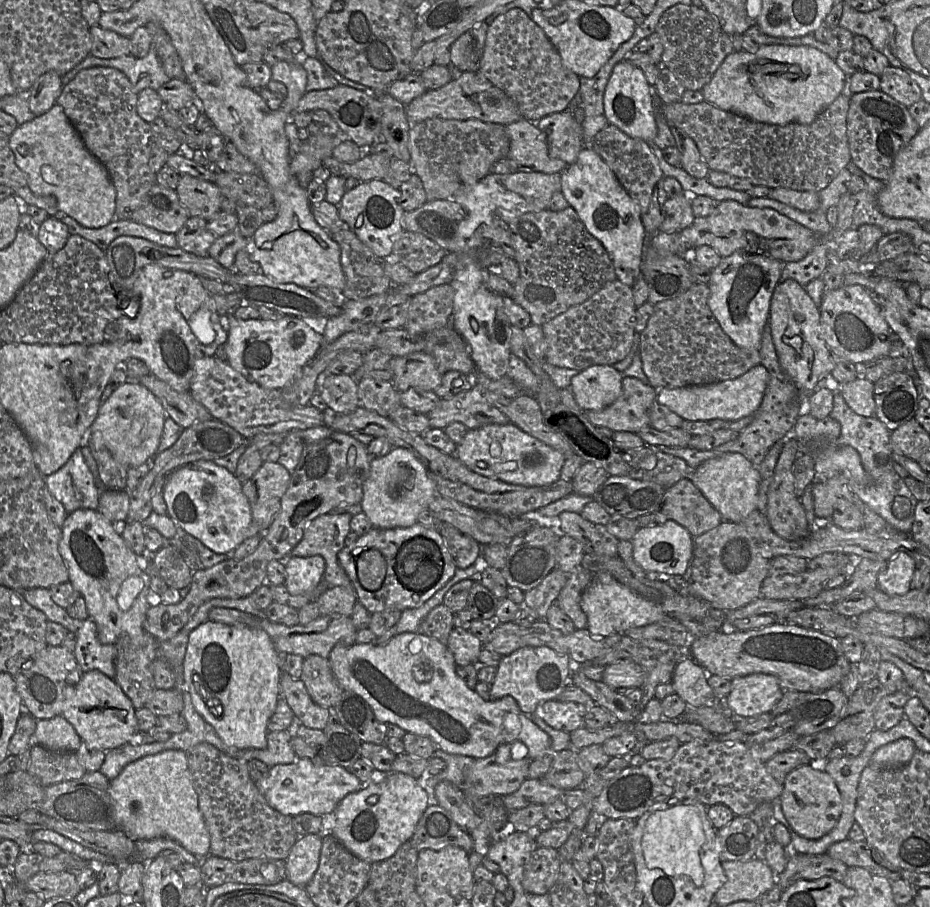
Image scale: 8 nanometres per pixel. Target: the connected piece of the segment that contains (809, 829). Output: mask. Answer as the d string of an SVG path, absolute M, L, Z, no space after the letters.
M812 762L791 771L782 785L779 797L789 825L808 839L820 839L829 833L837 825L843 809L843 799L834 779L818 764L820 762Z

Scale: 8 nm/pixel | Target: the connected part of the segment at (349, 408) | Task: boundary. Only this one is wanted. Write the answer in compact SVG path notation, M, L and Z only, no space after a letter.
M325 375L317 393L330 410L347 414L360 407L357 380L350 375Z

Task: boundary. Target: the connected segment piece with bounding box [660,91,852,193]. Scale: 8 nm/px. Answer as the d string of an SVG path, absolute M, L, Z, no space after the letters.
M847 91L841 93L810 124L774 125L756 122L705 101L696 104L662 103L660 110L670 128L676 127L694 140L710 170L725 172L732 177L746 178L753 185L770 189L785 188L818 193L826 188L851 161L847 137L847 113L851 95L852 93Z

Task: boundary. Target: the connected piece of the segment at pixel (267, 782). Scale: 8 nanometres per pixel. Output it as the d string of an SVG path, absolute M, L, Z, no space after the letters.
M303 758L291 764L270 767L268 774L256 781L256 785L268 804L284 815L311 813L322 817L335 812L345 796L361 790L365 784L345 767L316 764L308 758Z

